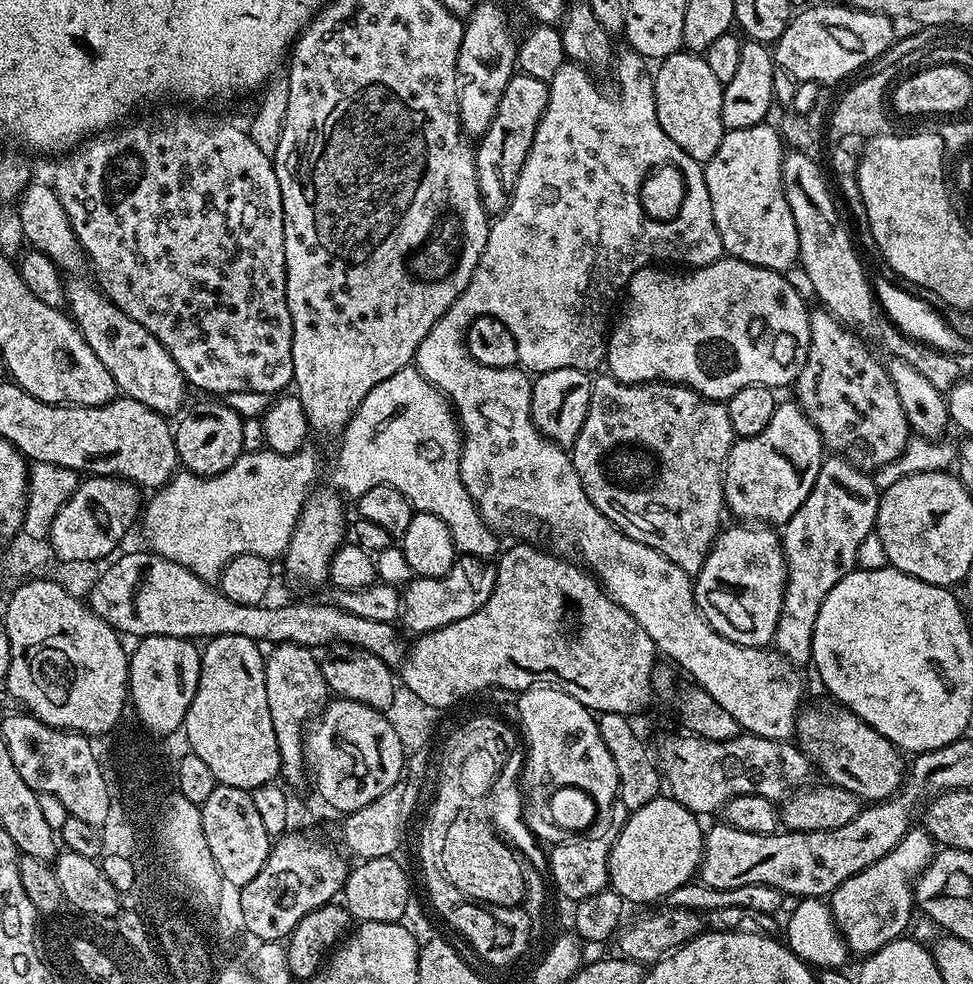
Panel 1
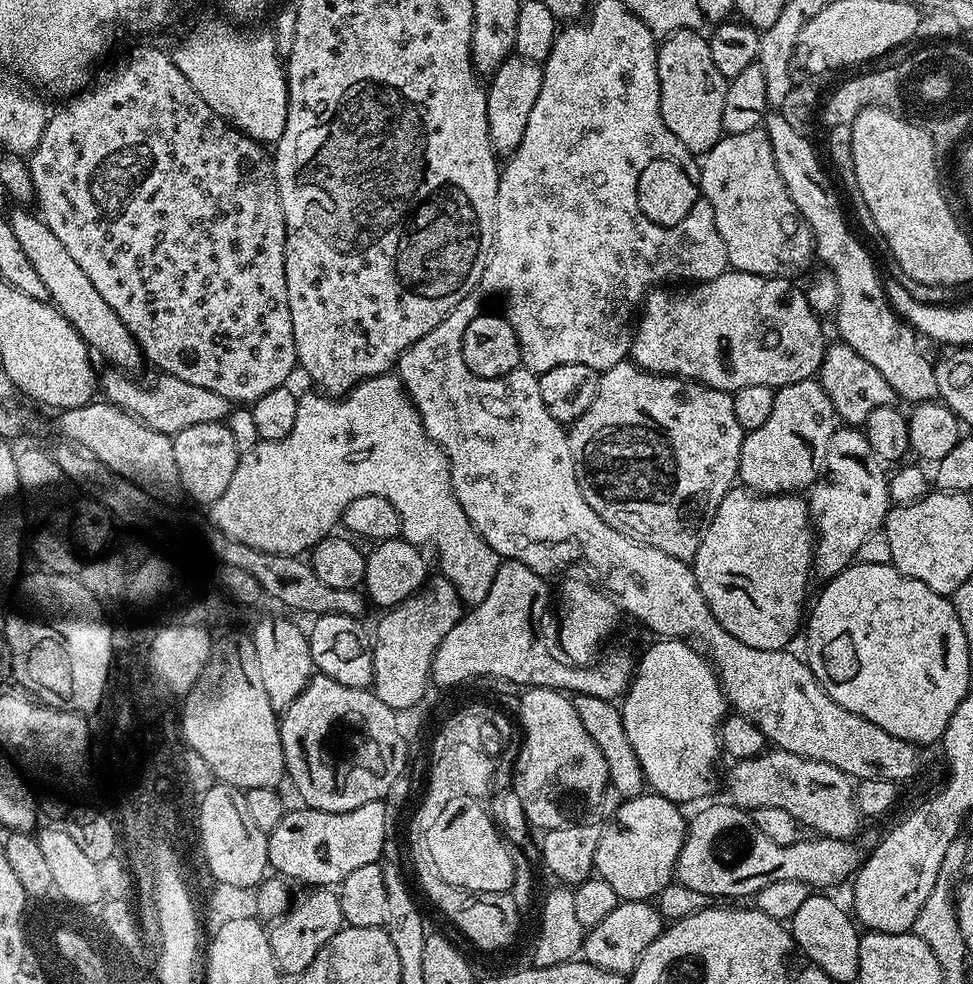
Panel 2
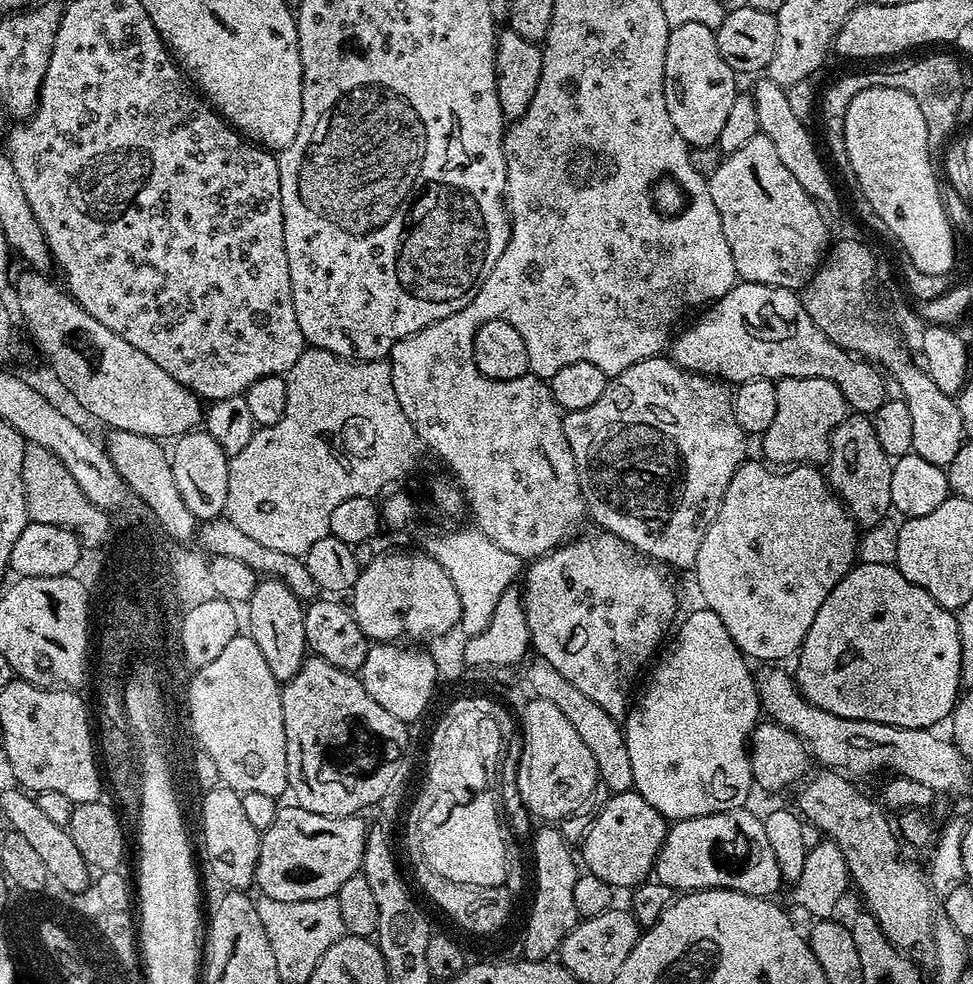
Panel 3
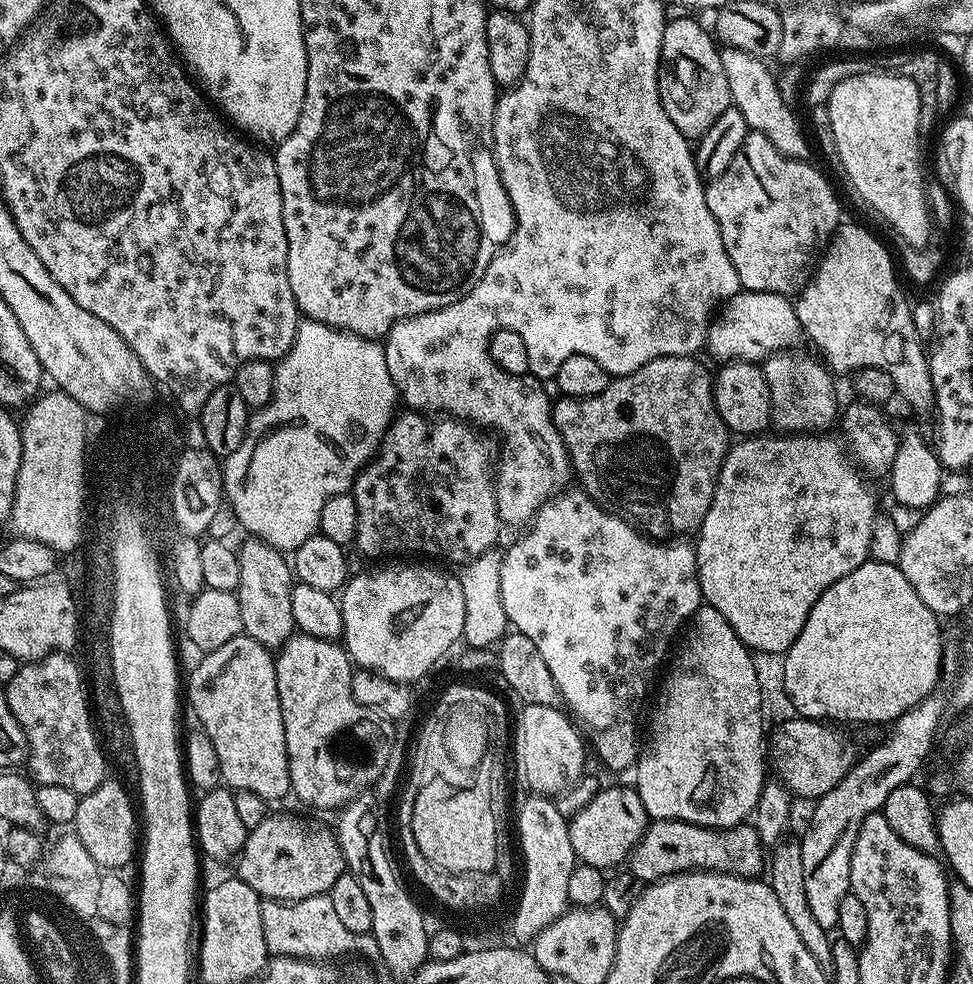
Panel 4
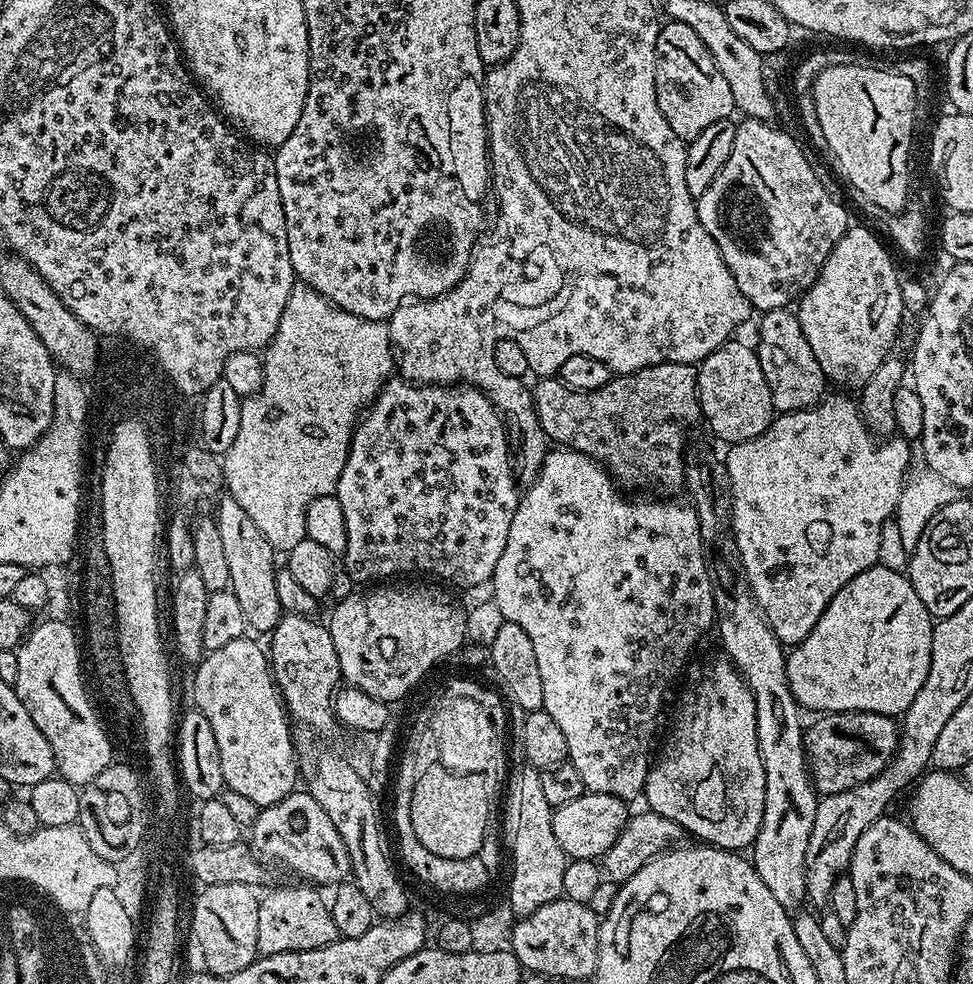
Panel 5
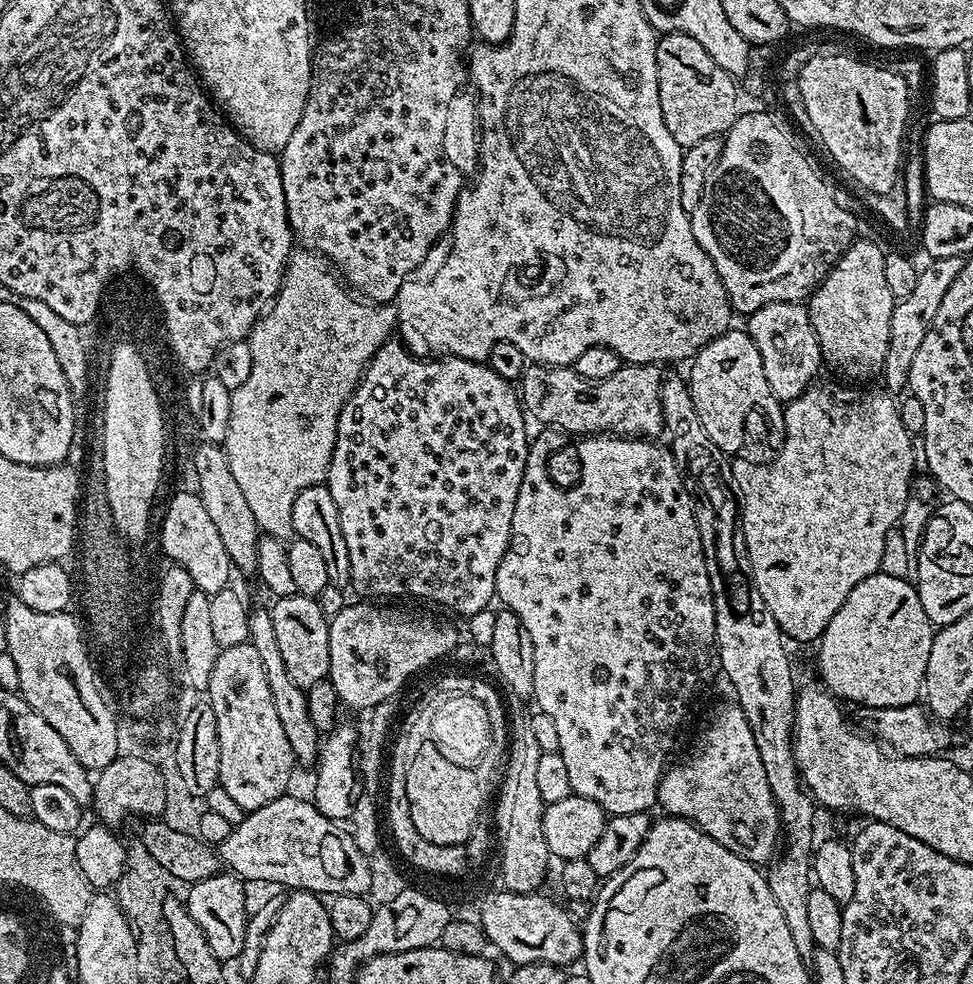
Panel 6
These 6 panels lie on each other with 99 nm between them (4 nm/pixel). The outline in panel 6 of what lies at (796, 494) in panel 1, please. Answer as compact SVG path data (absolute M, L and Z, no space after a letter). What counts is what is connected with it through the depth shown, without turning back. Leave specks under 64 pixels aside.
M770 302L751 313L747 320L748 337L758 346L758 354L762 354L762 370L766 370L772 393L781 402L801 396L822 369L819 342L807 307L800 302Z

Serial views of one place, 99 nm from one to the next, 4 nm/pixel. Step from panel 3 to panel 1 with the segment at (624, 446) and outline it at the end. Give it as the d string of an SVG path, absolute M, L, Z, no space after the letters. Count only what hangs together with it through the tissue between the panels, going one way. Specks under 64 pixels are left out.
M610 374L596 376L592 382L592 393L590 394L590 406L586 410L586 422L578 434L578 438L570 446L570 455L574 466L578 470L578 478L582 478L582 486L598 506L598 510L610 522L614 522L616 528L621 528L626 535L658 550L670 562L676 566L682 566L690 574L695 574L702 570L706 558L710 554L717 536L722 531L720 519L726 516L726 505L724 502L724 466L728 462L728 455L732 449L734 441L737 439L736 431L730 424L730 414L727 403L719 400L707 400L699 392L692 388L685 388L682 384L669 384L667 382L653 382L651 384L624 384L621 380L616 380Z

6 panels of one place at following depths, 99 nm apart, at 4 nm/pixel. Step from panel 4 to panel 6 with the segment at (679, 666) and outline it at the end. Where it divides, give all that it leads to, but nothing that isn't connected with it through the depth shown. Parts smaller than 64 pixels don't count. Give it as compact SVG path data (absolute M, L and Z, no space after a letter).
M729 702L697 738L688 757L675 764L676 761L665 771L656 795L656 804L664 807L668 816L690 820L708 837L758 866L775 859L782 840L780 812L776 809L774 794L770 794L770 782L766 782L766 766L762 766L758 742L754 742L754 730L750 730L750 722L739 704Z

